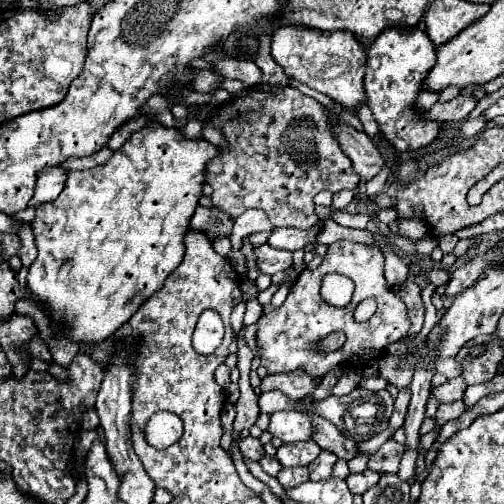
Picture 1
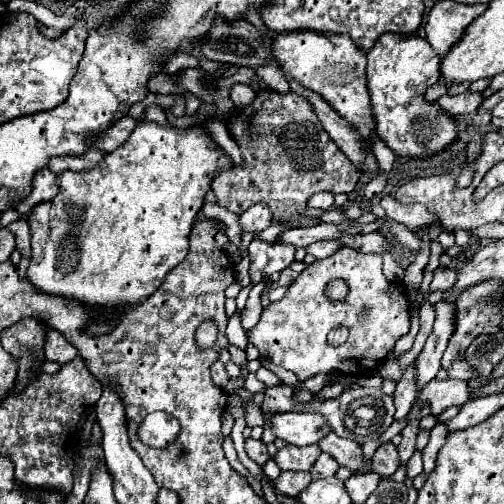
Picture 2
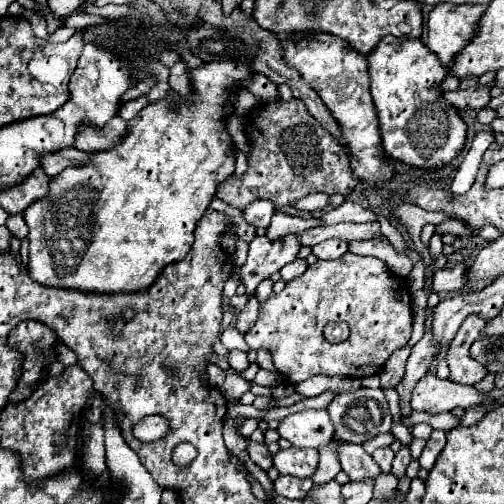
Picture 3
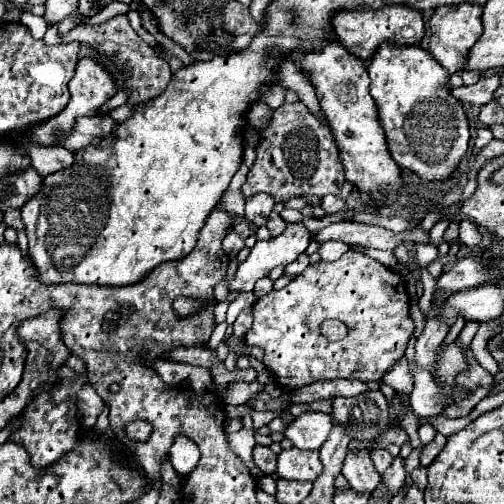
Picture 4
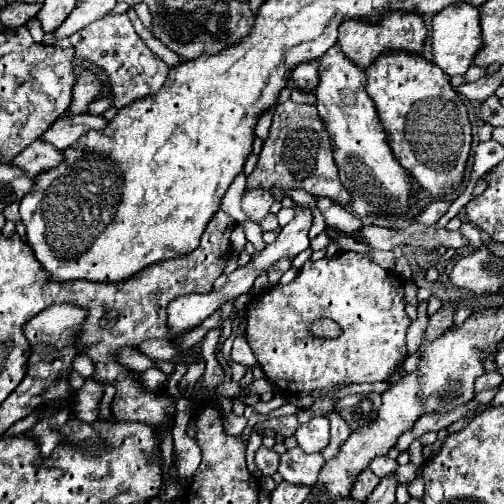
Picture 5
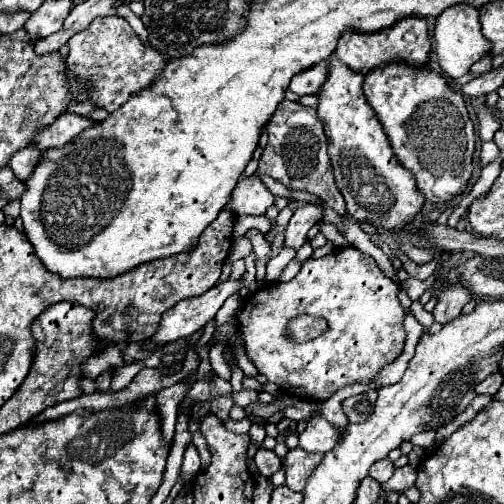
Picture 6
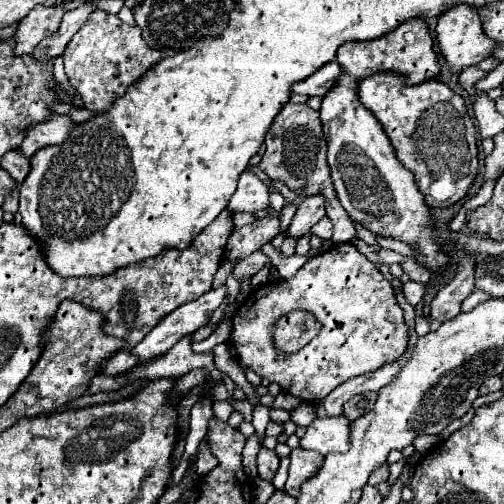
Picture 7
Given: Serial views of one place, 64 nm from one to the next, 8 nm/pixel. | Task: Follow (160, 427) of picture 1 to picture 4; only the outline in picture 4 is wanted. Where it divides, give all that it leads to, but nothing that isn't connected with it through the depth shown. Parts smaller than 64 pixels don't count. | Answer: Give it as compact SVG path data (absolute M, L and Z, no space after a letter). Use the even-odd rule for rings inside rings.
M132 422L124 430L126 430L126 436L132 442L146 442L148 436L150 436L150 432L152 432L152 426L144 424L144 422Z

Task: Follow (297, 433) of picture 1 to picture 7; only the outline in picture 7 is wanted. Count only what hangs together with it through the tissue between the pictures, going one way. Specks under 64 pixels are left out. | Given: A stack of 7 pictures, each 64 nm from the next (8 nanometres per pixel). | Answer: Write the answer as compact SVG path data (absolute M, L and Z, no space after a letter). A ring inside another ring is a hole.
M346 416L316 418L308 426L306 436L300 440L300 446L306 450L322 452L322 454L348 452L348 448L350 448L350 420Z

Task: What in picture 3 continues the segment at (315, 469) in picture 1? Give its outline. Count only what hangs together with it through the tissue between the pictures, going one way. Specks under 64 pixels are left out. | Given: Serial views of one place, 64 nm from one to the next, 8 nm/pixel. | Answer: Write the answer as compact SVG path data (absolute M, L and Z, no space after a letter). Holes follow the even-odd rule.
M326 444L320 448L320 464L318 464L318 472L312 476L314 486L322 486L330 480L334 480L334 476L340 472L340 458L338 458L338 448L334 444Z

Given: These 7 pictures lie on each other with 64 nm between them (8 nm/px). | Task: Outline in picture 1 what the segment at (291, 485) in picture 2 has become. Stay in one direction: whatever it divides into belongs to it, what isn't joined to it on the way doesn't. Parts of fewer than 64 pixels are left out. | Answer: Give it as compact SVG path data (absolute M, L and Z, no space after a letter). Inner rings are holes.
M284 468L278 474L278 482L282 484L284 490L300 486L300 484L308 482L308 468Z

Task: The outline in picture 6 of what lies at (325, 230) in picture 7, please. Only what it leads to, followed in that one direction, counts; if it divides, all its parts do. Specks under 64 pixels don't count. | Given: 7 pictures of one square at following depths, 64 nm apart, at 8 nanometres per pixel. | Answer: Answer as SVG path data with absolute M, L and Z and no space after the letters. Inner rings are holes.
M321 221L320 232L328 241L333 243L336 248L345 248L346 246L350 246L346 238L344 238L344 236L337 230L336 226L331 223Z

